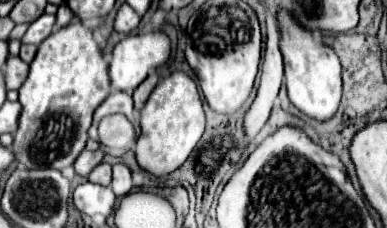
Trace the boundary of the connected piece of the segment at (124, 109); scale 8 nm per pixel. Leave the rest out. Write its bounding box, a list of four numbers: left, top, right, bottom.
[88,92,132,140]

